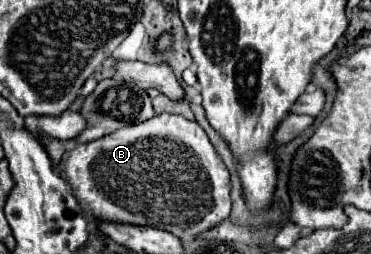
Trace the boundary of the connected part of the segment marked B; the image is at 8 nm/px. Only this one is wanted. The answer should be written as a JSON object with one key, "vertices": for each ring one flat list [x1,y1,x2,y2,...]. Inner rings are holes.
{"vertices":[[157,114,151,120,125,126,105,138,77,144,75,150,65,154,61,174,71,184,73,196,85,210,91,224,105,218,111,222,129,222,169,230,177,238,183,234,195,238,197,234,217,226,217,222,227,218,231,212,229,170,209,142,205,130,197,122,189,122,177,114]]}

